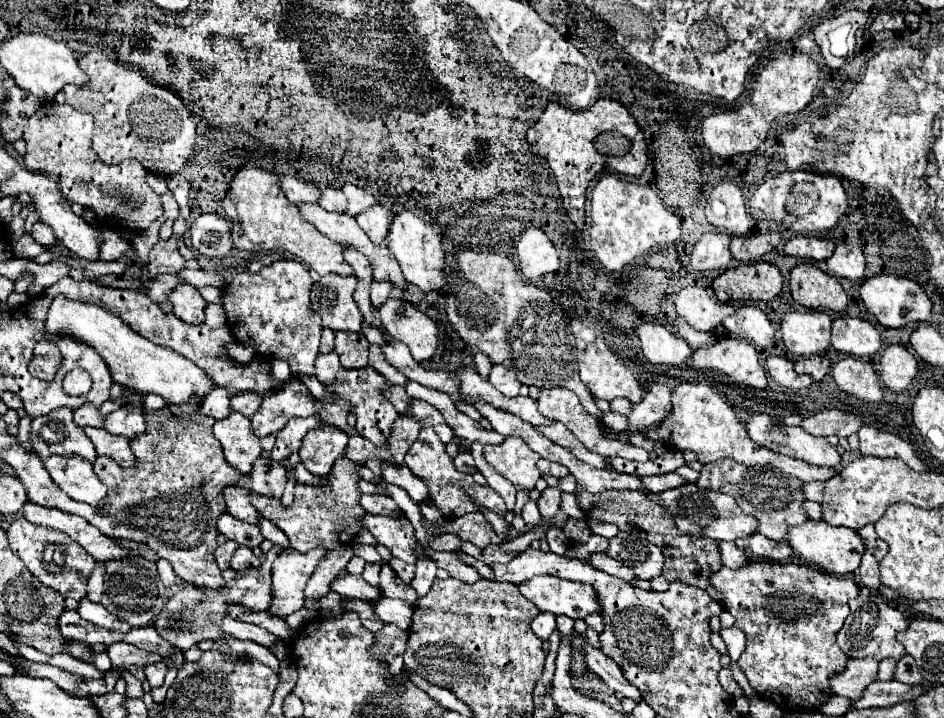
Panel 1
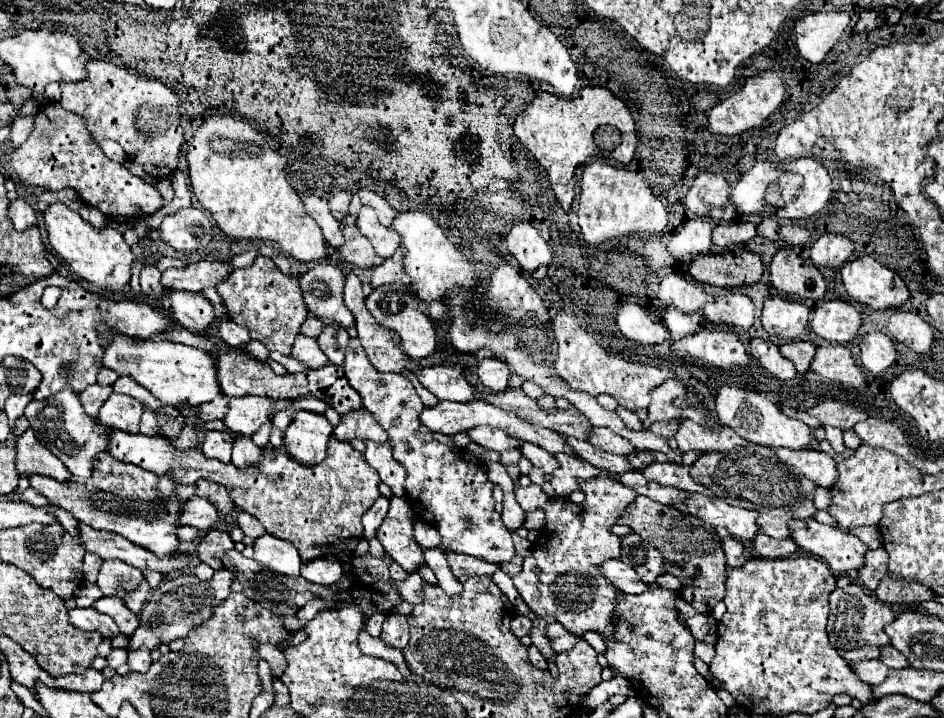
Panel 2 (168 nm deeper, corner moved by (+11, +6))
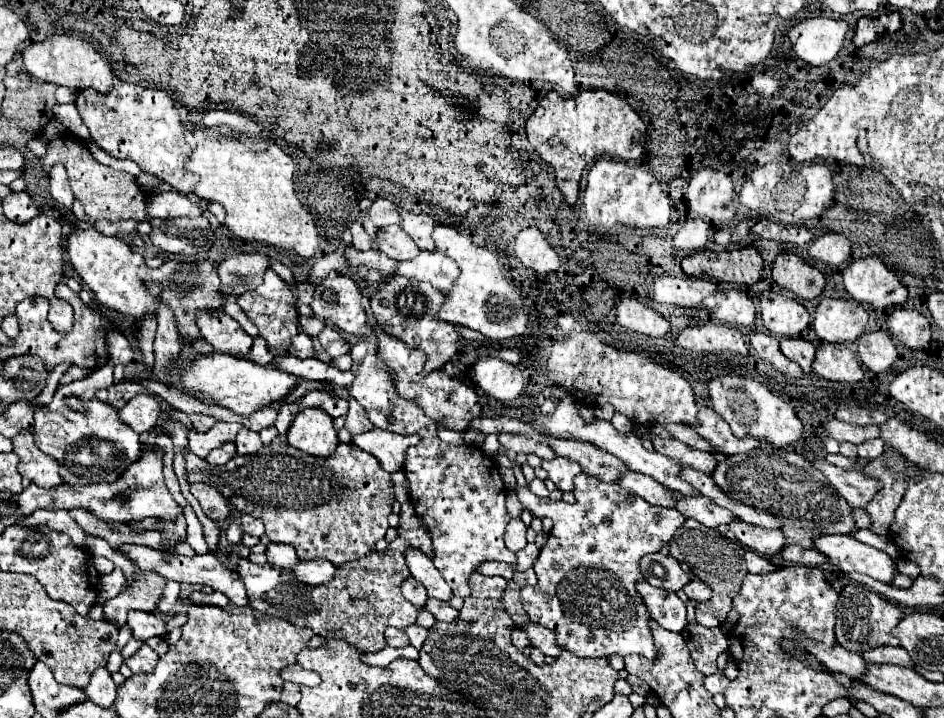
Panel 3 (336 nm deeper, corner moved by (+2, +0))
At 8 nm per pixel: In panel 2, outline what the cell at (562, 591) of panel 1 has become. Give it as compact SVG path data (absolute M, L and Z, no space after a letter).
M600 474L600 476L596 476L596 478L592 478L592 480L586 480L584 484L580 484L582 486L582 490L584 490L584 494L586 494L586 500L584 500L584 504L574 504L574 502L570 502L570 500L566 500L566 498L548 498L544 492L542 492L542 488L540 486L536 486L536 484L530 484L528 488L522 488L522 486L516 486L516 500L518 500L518 504L524 508L524 510L536 510L536 508L542 508L544 512L546 512L546 526L540 530L540 538L538 538L538 542L536 542L536 546L532 548L532 552L530 552L530 556L528 558L524 558L522 564L522 572L516 576L516 578L512 578L514 580L514 586L516 586L516 590L520 592L520 596L524 598L524 602L540 616L540 618L544 618L546 622L560 622L560 624L564 624L564 628L568 628L572 634L576 634L576 636L582 636L586 630L596 630L600 636L612 636L612 612L614 612L614 604L616 604L616 588L598 572L598 564L602 562L602 560L608 560L608 558L620 558L620 536L616 536L616 534L612 534L608 528L616 522L616 518L618 518L618 510L616 508L622 508L622 514L624 514L624 508L636 498L636 492L632 492L628 486L624 486L624 484L620 484L620 482L616 482L614 478L608 478L606 474Z

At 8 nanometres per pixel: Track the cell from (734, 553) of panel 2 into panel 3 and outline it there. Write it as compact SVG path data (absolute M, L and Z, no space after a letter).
M747 550L747 552L745 552L745 562L747 562L747 568L749 568L751 574L767 574L767 572L777 570L775 564L771 564L767 558L759 556L759 554L753 552L753 550Z

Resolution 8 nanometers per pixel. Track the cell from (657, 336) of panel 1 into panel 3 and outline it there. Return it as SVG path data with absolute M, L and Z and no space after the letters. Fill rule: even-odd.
M625 298L617 304L617 320L621 326L629 330L645 336L653 336L653 338L661 338L669 332L669 322L659 312L655 312L653 308L647 308L635 298ZM629 300L631 304L625 304Z

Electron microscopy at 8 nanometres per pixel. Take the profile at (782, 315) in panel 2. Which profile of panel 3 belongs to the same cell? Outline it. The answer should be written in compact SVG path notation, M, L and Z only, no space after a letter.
M767 290L759 294L759 306L765 328L775 336L797 338L809 326L807 308L795 298Z

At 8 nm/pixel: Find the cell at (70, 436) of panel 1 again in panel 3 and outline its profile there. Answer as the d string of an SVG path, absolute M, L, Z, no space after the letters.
M107 362L105 366L93 370L91 376L87 376L85 380L59 386L55 390L51 404L35 410L35 426L33 426L35 444L37 444L37 448L41 448L41 452L55 458L55 462L59 464L59 474L61 474L65 484L115 482L125 474L125 470L133 462L137 462L137 458L141 458L139 434L133 434L133 430L129 430L129 426L125 426L119 420L119 414L113 406L107 406L105 402L97 400L97 396L95 396L95 392L99 388L105 388L105 386L111 386L111 384L113 384L113 364Z

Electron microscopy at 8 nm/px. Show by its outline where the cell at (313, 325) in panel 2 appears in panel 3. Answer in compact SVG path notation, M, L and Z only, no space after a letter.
M301 316L301 326L303 326L303 332L309 336L317 336L325 328L325 324L321 320L309 318L309 316Z

